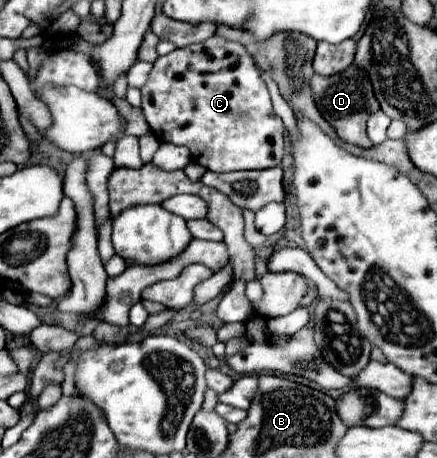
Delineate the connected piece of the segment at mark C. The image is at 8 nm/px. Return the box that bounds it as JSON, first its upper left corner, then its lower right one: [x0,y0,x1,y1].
[141,37,283,173]

